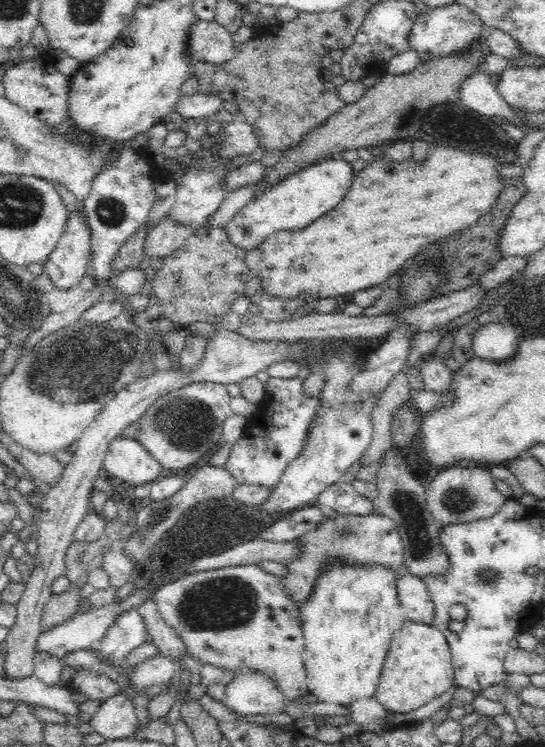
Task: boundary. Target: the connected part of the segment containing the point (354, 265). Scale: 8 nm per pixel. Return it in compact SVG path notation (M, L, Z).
M432 146L428 150L428 156L424 162L414 162L414 160L404 160L404 162L387 159L384 156L376 156L373 158L366 167L361 171L356 172L353 176L352 184L346 193L346 196L339 202L338 205L330 210L327 214L318 218L315 222L312 222L311 226L306 226L301 230L280 230L275 234L268 236L265 242L262 242L259 246L256 246L253 250L246 251L245 264L248 269L253 272L253 277L258 276L262 279L262 288L260 291L266 292L269 296L280 298L281 300L290 300L290 298L310 298L312 296L315 300L324 299L328 297L334 297L339 299L350 299L352 294L359 290L364 290L377 285L383 285L388 278L392 277L394 272L400 270L400 266L404 266L410 258L414 258L424 246L444 238L444 236L450 236L450 234L456 234L456 230L466 230L470 226L474 226L482 214L487 214L492 206L495 205L498 196L500 196L500 190L502 190L501 176L498 175L496 167L500 166L500 160L494 159L494 157L488 157L484 154L470 154L470 152L464 152L464 150L458 150L458 148L448 148L448 146Z

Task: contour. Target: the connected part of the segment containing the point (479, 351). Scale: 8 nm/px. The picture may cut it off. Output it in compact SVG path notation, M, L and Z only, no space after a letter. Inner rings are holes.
M487 322L477 328L472 337L473 352L483 360L510 360L520 336L511 324Z

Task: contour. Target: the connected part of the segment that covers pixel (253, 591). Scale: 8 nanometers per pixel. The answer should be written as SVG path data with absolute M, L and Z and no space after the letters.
M256 563L196 571L160 585L150 598L166 623L180 635L187 652L198 659L202 666L212 665L220 672L232 671L234 674L240 669L264 673L276 683L281 694L291 701L309 693L303 663L305 638L300 608L294 605L292 599L288 599L280 577L264 571Z

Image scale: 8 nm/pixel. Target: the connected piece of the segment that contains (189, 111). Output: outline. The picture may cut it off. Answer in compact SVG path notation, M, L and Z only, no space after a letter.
M196 93L192 96L182 96L176 104L176 111L184 117L184 120L191 122L202 119L209 119L216 112L224 109L224 101L212 94Z

